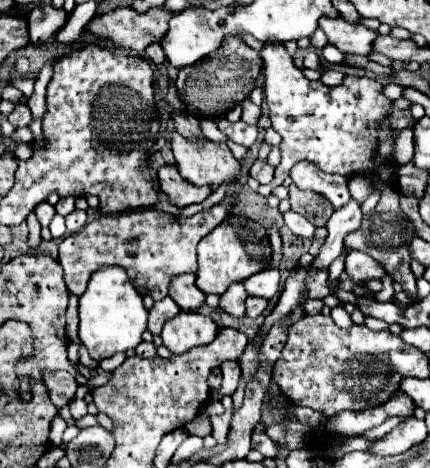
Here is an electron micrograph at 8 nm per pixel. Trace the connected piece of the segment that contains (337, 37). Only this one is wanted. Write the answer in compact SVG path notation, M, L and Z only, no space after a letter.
M322 16L318 26L328 36L328 42L332 46L336 46L340 52L368 56L370 48L372 48L372 40L376 38L376 32L372 32L360 24L352 24L352 22L344 20L342 16L336 16L336 18Z

